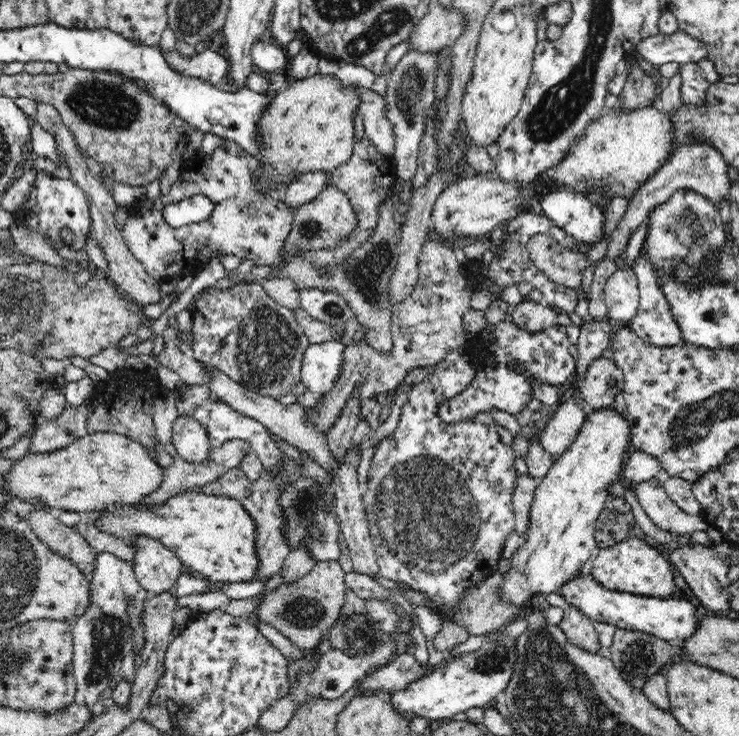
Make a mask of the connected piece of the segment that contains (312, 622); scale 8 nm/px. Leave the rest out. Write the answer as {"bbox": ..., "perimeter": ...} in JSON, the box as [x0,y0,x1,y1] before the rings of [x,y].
{"bbox":[251,562,349,650],"perimeter":[[[339,562],[316,563],[312,571],[296,585],[288,587],[283,584],[276,592],[268,594],[257,613],[251,616],[258,616],[276,627],[297,648],[306,650],[318,647],[332,631],[346,603],[349,588],[345,576]]]}

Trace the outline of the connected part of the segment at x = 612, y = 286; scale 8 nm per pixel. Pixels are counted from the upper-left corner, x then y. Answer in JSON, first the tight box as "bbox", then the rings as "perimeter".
{"bbox":[604,268,640,325],"perimeter":[[[631,268],[614,271],[604,288],[604,301],[608,307],[607,316],[620,321],[622,325],[627,325],[636,316],[639,309],[640,291],[637,276]]]}

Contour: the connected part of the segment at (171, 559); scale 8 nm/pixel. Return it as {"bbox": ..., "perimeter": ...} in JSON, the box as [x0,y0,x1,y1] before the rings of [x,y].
{"bbox":[133,538,184,595],"perimeter":[[[138,538],[133,566],[136,579],[150,595],[162,595],[175,589],[184,564],[173,550],[153,538]]]}

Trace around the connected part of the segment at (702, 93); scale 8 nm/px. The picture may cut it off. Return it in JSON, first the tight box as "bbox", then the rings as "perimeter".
{"bbox":[680,63,713,107],"perimeter":[[[688,63],[680,66],[681,101],[684,107],[702,107],[707,102],[708,92],[713,86],[704,78],[706,66],[699,63]]]}

